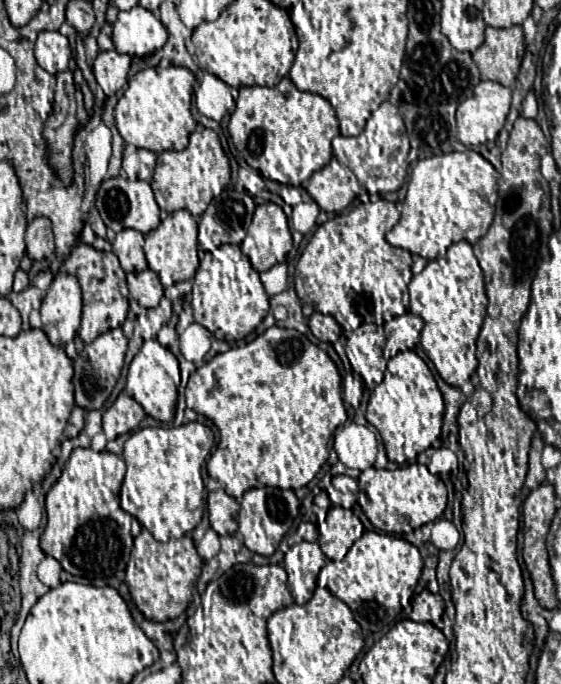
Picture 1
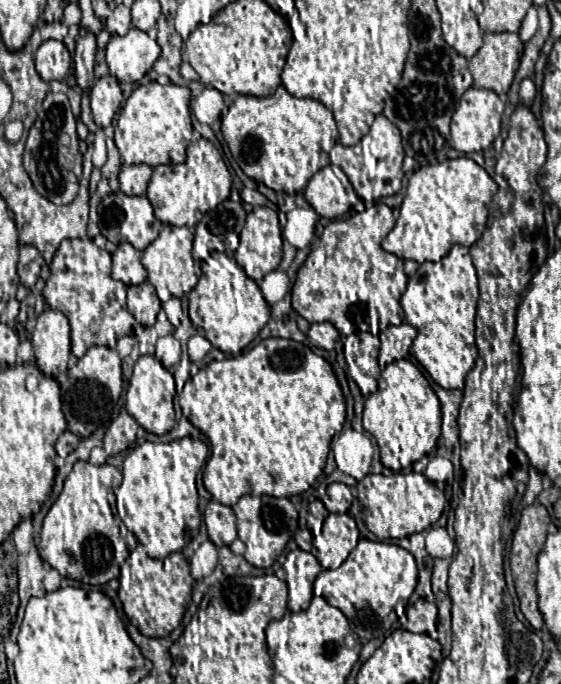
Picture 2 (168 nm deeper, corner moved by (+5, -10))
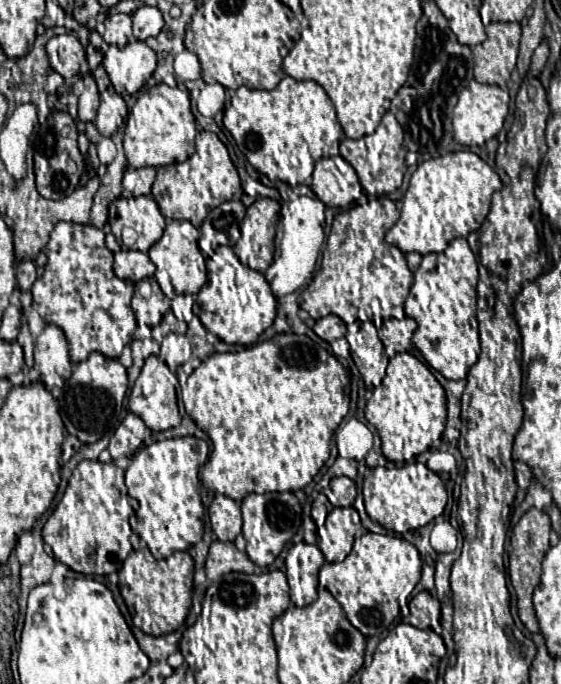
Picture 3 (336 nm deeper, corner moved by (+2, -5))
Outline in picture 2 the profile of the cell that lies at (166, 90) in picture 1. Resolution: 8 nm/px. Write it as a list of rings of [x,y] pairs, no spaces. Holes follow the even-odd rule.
[[[148,82],[138,86],[118,116],[118,126],[114,130],[114,142],[126,164],[180,164],[186,160],[186,146],[192,140],[190,122],[190,88],[178,84],[158,84]]]

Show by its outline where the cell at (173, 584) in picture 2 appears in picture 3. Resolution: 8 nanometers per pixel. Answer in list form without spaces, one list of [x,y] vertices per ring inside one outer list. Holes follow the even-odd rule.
[[[143,545],[125,559],[119,571],[119,589],[133,611],[133,625],[143,633],[159,637],[177,631],[191,609],[193,559],[187,551],[177,551],[171,557],[157,561]]]

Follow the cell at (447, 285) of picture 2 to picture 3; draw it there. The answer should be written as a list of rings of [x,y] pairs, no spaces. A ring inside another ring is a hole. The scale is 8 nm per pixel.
[[[453,239],[445,251],[427,253],[415,271],[415,283],[405,299],[407,317],[417,321],[411,337],[423,359],[447,379],[465,379],[479,355],[477,333],[477,259],[467,239]]]

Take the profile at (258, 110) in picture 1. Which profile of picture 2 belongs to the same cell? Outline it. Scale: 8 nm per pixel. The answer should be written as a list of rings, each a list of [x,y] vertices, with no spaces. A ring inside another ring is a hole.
[[[282,86],[268,98],[238,96],[222,118],[222,134],[234,160],[248,178],[286,194],[302,192],[308,180],[330,164],[328,152],[338,140],[330,110],[318,100],[290,96]]]

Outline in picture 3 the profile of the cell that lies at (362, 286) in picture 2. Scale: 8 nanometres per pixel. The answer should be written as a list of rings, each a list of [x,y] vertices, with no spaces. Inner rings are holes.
[[[368,195],[364,205],[335,215],[321,269],[301,293],[299,305],[313,319],[333,313],[347,325],[359,319],[359,307],[363,305],[368,308],[369,320],[379,329],[388,318],[401,320],[405,317],[404,302],[413,285],[413,273],[407,267],[405,255],[395,245],[385,243],[387,229],[399,219],[395,202],[386,196]]]

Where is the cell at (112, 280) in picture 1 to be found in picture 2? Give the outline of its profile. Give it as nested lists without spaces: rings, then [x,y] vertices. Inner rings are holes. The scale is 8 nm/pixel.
[[[64,240],[50,264],[44,298],[50,308],[62,310],[72,326],[72,354],[76,358],[92,346],[116,348],[120,336],[130,334],[134,316],[126,306],[126,284],[110,276],[110,254],[92,240]]]

